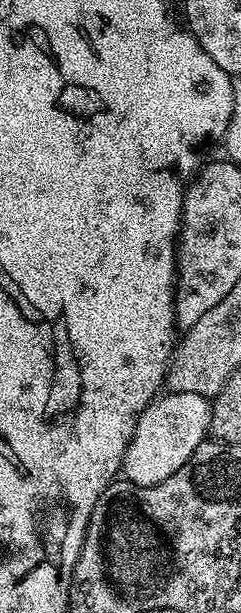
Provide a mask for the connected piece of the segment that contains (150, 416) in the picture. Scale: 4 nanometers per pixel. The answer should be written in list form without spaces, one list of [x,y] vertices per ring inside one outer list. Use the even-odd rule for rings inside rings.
[[[165,392],[154,398],[137,418],[133,439],[129,441],[121,461],[124,477],[137,486],[150,486],[167,480],[167,476],[179,472],[179,468],[191,460],[195,448],[206,441],[210,420],[210,399],[193,392]]]

